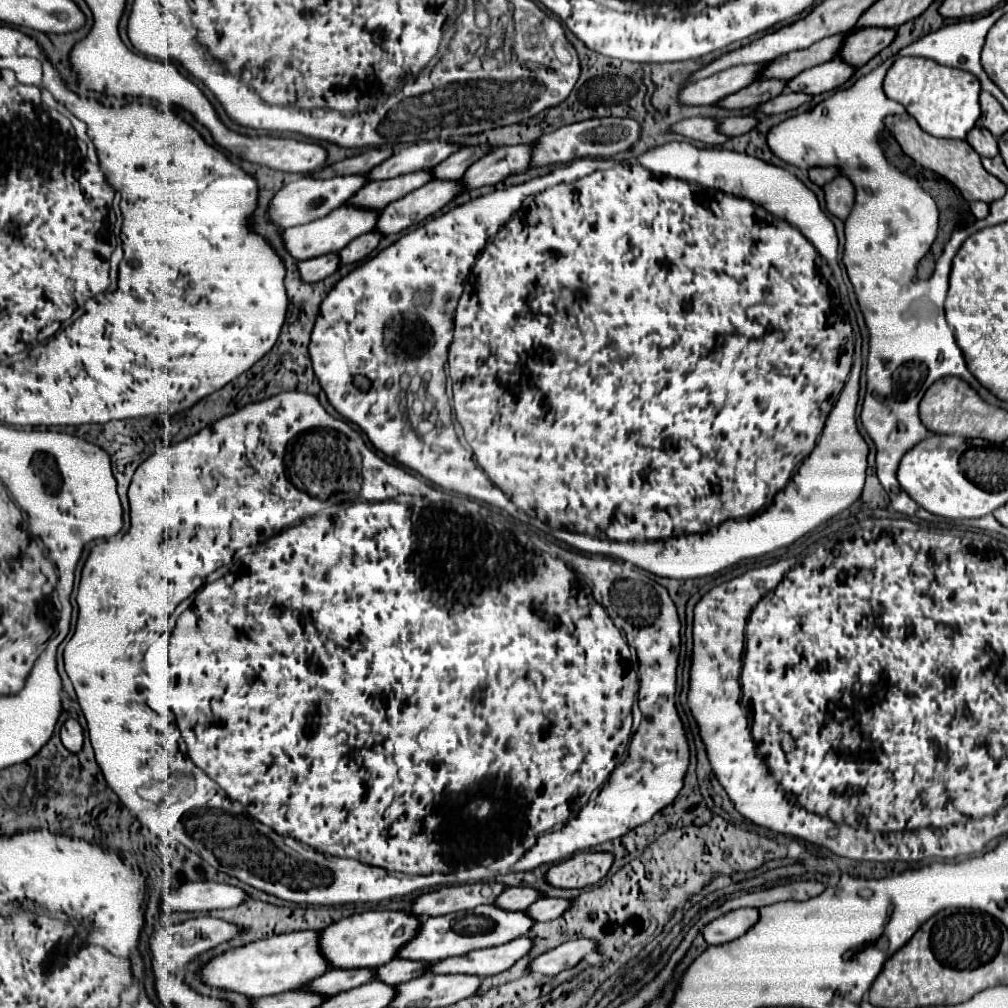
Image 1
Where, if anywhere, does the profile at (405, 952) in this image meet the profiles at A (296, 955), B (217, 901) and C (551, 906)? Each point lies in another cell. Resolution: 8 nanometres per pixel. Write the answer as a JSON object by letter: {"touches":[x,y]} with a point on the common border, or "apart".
{"A":"apart","B":"apart","C":{"touches":[528,917]}}

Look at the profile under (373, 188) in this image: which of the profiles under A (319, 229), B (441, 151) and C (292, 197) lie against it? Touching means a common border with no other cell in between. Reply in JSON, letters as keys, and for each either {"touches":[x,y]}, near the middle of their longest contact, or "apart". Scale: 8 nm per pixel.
{"A":{"touches":[361,207]},"B":{"touches":[398,176]},"C":{"touches":[355,192]}}

